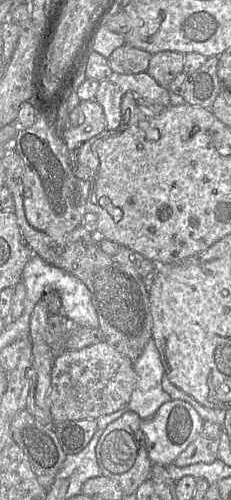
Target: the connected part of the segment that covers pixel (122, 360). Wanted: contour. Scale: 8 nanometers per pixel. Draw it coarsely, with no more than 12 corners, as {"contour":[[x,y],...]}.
{"contour":[[106,341],[53,360],[53,423],[127,405],[133,362]]}

